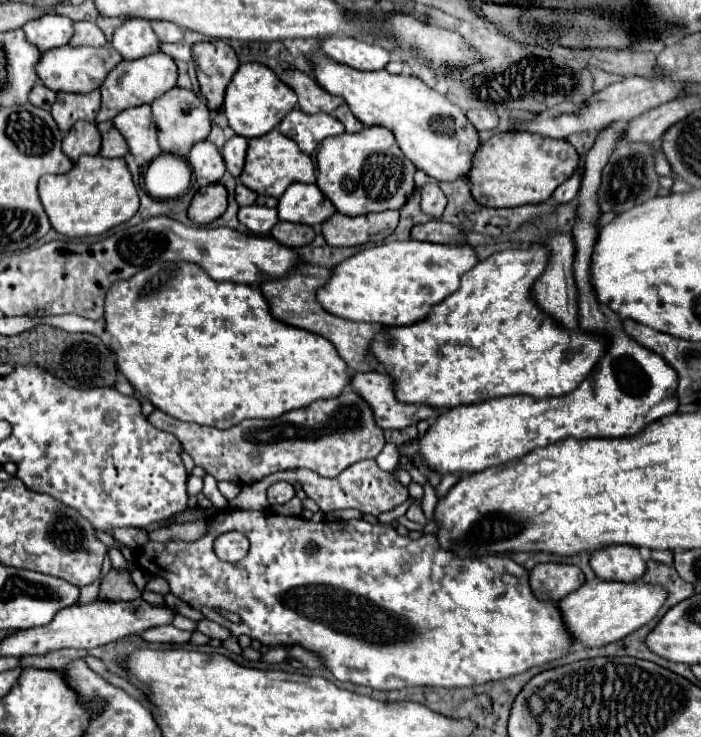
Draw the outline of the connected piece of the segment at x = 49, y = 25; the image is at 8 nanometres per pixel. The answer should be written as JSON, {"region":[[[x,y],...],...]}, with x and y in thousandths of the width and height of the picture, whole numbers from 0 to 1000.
{"region":[[[71,15],[71,20],[60,20],[57,26],[46,26],[34,37],[37,50],[63,72],[77,64],[88,64],[100,58],[106,39],[103,39],[103,26],[80,20]]]}

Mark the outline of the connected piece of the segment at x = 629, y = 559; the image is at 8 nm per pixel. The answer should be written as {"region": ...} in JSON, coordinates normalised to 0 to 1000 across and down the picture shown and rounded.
{"region":[[[864,742],[842,756],[845,775],[859,788],[887,788],[887,791],[910,791],[922,775],[922,764],[916,761],[907,742]]]}

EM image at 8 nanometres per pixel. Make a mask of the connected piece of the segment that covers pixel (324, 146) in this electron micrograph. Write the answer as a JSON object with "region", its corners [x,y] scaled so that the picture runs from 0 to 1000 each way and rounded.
{"region":[[[519,172],[511,180],[462,189],[451,205],[451,227],[451,251],[476,281],[496,294],[568,284],[556,278],[576,278],[591,262],[593,227],[579,216],[559,178],[551,172]]]}

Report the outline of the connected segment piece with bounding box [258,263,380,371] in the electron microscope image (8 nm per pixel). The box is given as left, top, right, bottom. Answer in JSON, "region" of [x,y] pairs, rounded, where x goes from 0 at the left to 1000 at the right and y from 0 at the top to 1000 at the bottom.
{"region":[[[428,357],[419,368],[414,368],[411,373],[391,379],[391,381],[377,381],[371,384],[371,395],[377,400],[377,406],[385,414],[388,427],[397,436],[405,436],[411,441],[419,441],[425,446],[437,446],[437,449],[448,449],[451,455],[459,455],[462,460],[468,460],[482,482],[505,501],[505,503],[525,503],[525,501],[536,501],[536,490],[528,482],[525,465],[534,460],[534,455],[542,449],[542,441],[534,438],[508,438],[508,436],[496,436],[488,430],[476,430],[471,425],[465,425],[454,408],[451,408],[452,393],[465,385],[468,376],[474,373],[474,368],[442,357]]]}

